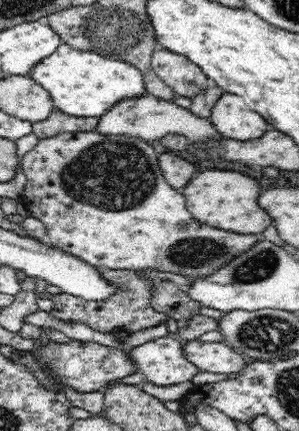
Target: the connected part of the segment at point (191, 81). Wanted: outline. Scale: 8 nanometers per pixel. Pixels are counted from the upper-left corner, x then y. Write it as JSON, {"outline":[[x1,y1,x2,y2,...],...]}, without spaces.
{"outline":[[159,50,152,55,155,74,176,96,191,99,202,95,209,88,209,79,189,59]]}

